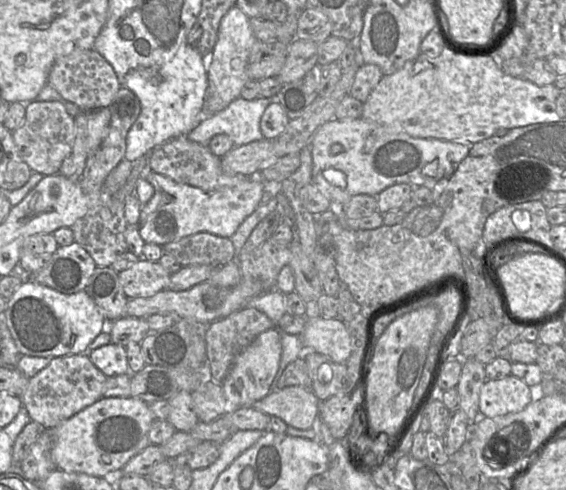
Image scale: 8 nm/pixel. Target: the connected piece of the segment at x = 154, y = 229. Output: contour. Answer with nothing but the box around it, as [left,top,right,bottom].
[136,169,267,248]

